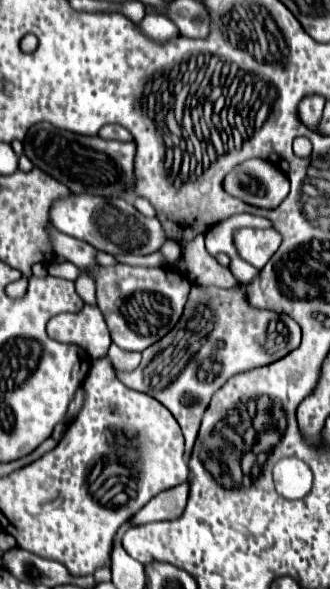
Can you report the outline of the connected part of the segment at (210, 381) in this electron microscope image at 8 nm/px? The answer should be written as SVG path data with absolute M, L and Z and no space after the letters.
M244 283L232 289L192 287L178 325L142 353L142 363L136 371L120 373L118 377L130 389L148 393L170 409L182 427L186 455L190 457L212 395L232 375L272 363L270 355L264 351L264 343L268 325L276 315L280 313L252 307L248 303L248 289Z

